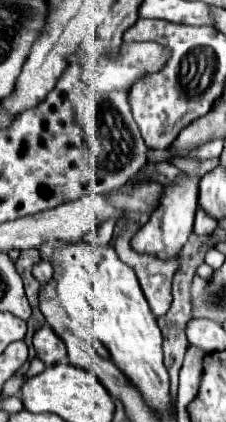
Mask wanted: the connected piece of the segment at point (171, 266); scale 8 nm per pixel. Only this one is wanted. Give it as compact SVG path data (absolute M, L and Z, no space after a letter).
M132 224L124 232L124 236L120 236L116 240L116 254L124 264L128 264L136 272L142 292L144 292L154 316L162 316L162 314L166 314L166 310L170 308L170 302L172 302L170 284L172 284L174 272L180 266L180 258L158 260L154 256L134 254L130 248L130 238L134 236L136 230L138 230L138 226Z

